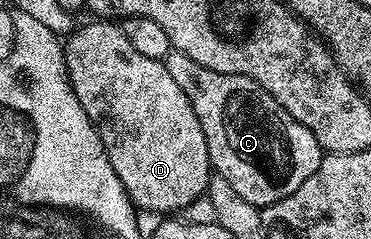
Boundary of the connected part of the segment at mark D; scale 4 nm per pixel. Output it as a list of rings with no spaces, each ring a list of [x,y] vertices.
[[[92,22],[96,23],[77,26],[64,43],[64,60],[74,93],[82,109],[86,109],[86,117],[90,117],[110,165],[114,165],[114,173],[118,173],[118,181],[122,181],[133,204],[141,212],[183,212],[190,201],[205,198],[208,182],[214,174],[198,113],[194,113],[194,105],[186,97],[182,85],[170,77],[167,62],[138,53],[115,22]]]

